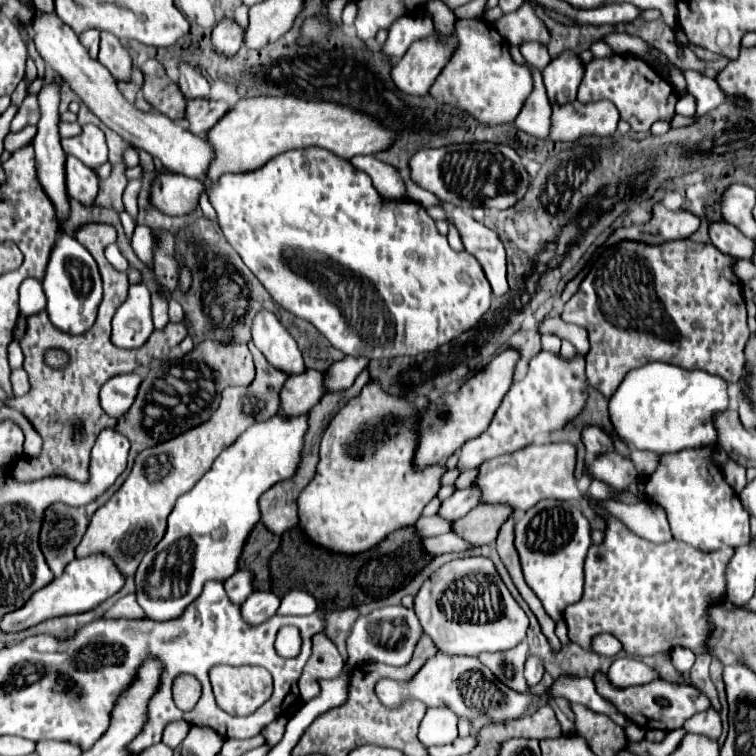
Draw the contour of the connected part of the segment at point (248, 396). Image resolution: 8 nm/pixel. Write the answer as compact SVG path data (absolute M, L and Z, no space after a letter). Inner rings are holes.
M248 344L254 364L256 378L248 386L230 386L222 392L222 402L210 420L188 428L186 432L144 450L138 454L132 472L128 474L122 488L92 516L90 528L86 530L82 542L76 548L76 558L84 558L96 552L106 552L126 578L132 578L140 560L148 550L152 550L166 532L166 518L174 508L174 502L188 492L202 474L206 474L218 454L230 446L242 430L250 424L268 420L280 408L280 390L288 378L286 372L268 364L262 352Z

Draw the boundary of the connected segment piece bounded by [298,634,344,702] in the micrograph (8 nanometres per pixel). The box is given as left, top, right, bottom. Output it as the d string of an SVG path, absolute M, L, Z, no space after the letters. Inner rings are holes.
M314 636L314 652L302 672L302 680L298 682L302 700L308 702L318 696L320 682L326 678L340 676L344 670L344 658L340 656L336 644L326 636Z

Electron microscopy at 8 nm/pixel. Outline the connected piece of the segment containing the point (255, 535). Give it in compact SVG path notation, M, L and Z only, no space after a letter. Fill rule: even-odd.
M258 524L254 532L250 534L250 540L246 542L246 548L242 552L242 566L250 568L254 572L254 588L256 590L270 590L270 568L268 560L272 552L276 552L280 546L280 538L272 534L264 524Z

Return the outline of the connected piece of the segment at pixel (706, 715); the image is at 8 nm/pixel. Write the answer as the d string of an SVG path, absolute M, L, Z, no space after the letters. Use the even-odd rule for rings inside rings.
M710 706L706 712L700 712L698 716L692 716L684 728L688 732L698 732L698 734L704 734L704 736L712 736L714 740L722 734L722 720L720 720L720 714Z

